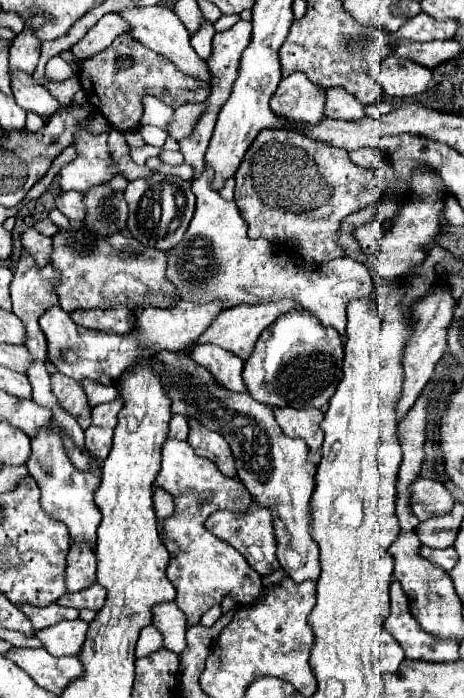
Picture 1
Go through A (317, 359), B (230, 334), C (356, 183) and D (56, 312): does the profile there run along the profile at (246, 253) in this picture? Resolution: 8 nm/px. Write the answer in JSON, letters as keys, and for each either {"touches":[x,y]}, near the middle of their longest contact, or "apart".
{"A":{"touches":[322,322]},"B":{"touches":[264,301]},"C":{"touches":[279,243]},"D":{"touches":[202,303]}}

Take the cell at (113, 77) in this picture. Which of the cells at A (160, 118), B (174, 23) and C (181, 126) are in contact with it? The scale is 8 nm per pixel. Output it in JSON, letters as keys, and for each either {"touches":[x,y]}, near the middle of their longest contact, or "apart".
{"A":{"touches":[159,100]},"B":{"touches":[169,60]},"C":{"touches":[189,103]}}

